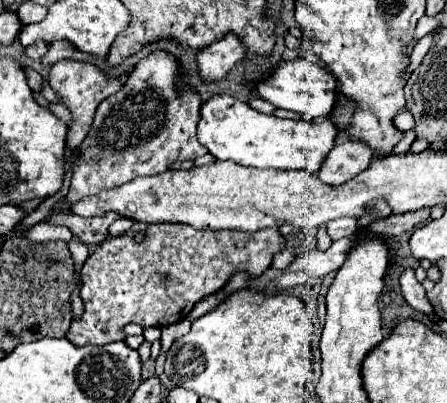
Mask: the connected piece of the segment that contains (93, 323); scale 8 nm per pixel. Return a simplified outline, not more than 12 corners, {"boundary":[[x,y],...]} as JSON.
{"boundary":[[150,225],[84,263],[80,347],[166,327],[284,237]]}

